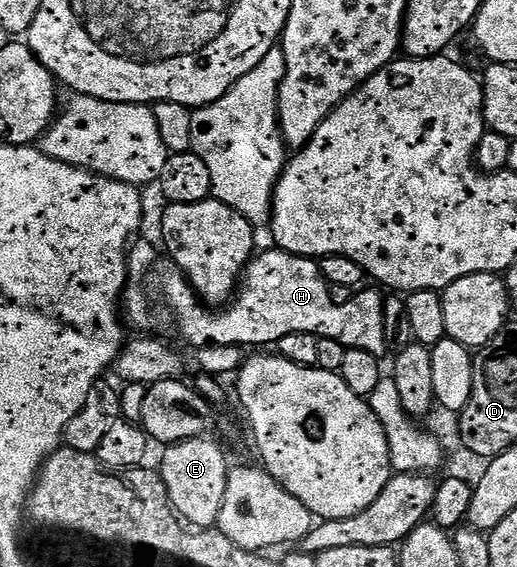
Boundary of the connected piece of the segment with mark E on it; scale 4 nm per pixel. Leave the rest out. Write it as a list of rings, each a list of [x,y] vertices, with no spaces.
[[[203,434],[191,440],[182,440],[178,444],[169,445],[162,456],[162,481],[168,486],[168,498],[174,511],[187,525],[195,529],[213,528],[220,518],[220,506],[224,506],[224,490],[228,486],[230,477],[231,461],[226,461],[226,452],[214,440],[209,440],[209,435]]]

